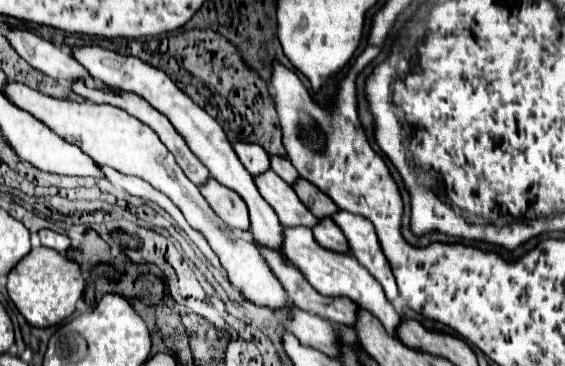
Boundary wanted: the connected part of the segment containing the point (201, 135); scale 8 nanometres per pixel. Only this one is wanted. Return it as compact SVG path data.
M74 46L72 48L72 56L96 80L102 80L104 84L108 84L112 88L134 92L134 94L142 96L144 100L148 100L156 110L160 110L174 124L174 128L184 136L184 140L190 146L190 150L202 160L202 164L206 164L210 174L220 184L226 184L228 188L232 188L234 192L238 192L242 196L242 200L246 202L248 212L250 212L250 230L252 230L252 236L258 242L262 242L262 244L266 244L266 246L270 246L274 250L280 250L282 224L278 222L278 216L274 214L270 204L256 190L256 184L252 182L252 176L246 172L246 168L238 160L238 156L232 150L232 144L228 142L222 126L206 110L202 110L186 92L182 92L168 78L168 74L164 74L160 68L154 68L152 64L140 60L138 56L122 56L122 54L106 50L102 46Z

